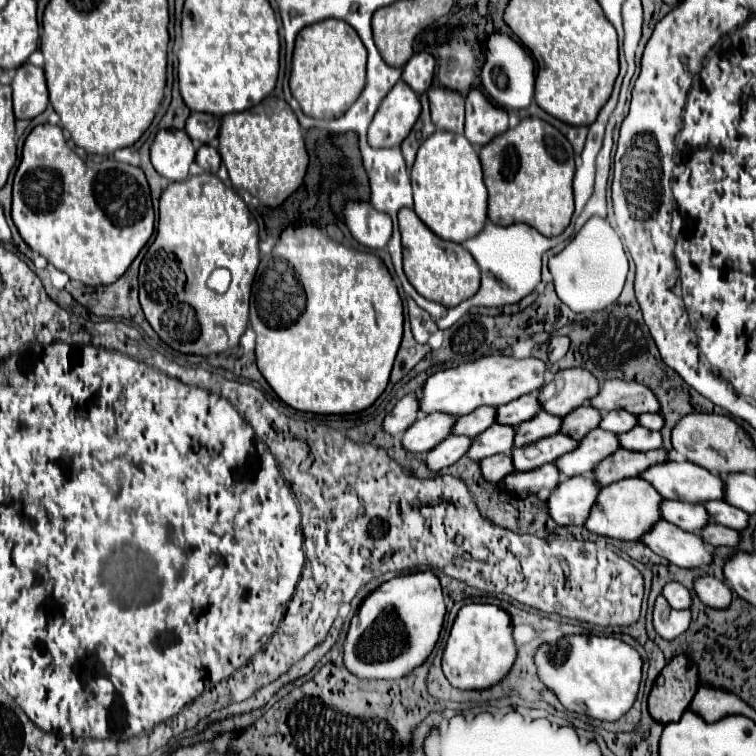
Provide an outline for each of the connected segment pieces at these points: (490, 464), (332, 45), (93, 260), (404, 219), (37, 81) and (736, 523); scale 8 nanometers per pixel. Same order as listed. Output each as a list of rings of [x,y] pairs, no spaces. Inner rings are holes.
[[[495,454],[491,458],[481,460],[481,470],[483,470],[485,480],[489,480],[489,482],[501,482],[515,468],[511,464],[511,454]]]
[[[329,18],[303,28],[295,42],[289,86],[301,110],[311,118],[339,118],[365,88],[367,50],[359,34],[341,20]]]
[[[39,124],[31,130],[23,146],[23,158],[15,172],[13,182],[13,222],[21,238],[33,252],[39,252],[57,270],[65,272],[71,280],[87,286],[107,286],[131,266],[141,248],[149,242],[155,228],[155,214],[147,178],[141,168],[123,164],[111,158],[95,164],[79,158],[63,136],[61,126]]]
[[[413,208],[399,210],[399,228],[403,238],[403,268],[413,288],[427,300],[443,306],[457,306],[479,290],[479,266],[471,252],[461,244],[449,244],[435,236],[415,214]]]
[[[25,62],[13,82],[13,108],[15,108],[15,118],[35,118],[39,116],[47,104],[49,104],[49,92],[47,92],[47,82],[45,82],[45,72],[39,66],[33,66]]]
[[[713,500],[713,502],[705,502],[705,508],[709,510],[711,518],[727,528],[735,528],[735,530],[745,530],[749,526],[749,514],[723,502],[723,500]]]

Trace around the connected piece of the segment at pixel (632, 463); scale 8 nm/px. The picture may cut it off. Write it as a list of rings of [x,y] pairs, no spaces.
[[[619,448],[615,454],[605,458],[597,468],[595,468],[595,478],[599,484],[607,486],[623,478],[631,476],[641,476],[647,468],[667,462],[669,452],[659,448],[659,450],[649,450],[649,452],[631,452],[625,448]]]

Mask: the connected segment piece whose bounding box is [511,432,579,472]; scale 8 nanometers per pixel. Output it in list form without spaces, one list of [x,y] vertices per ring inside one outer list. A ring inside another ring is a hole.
[[[555,434],[551,438],[543,438],[535,444],[529,444],[529,446],[523,446],[523,448],[513,448],[511,454],[513,454],[513,464],[517,470],[521,472],[529,472],[529,470],[535,470],[543,464],[549,464],[549,462],[555,462],[559,456],[567,454],[567,452],[573,452],[577,448],[577,440],[567,436],[567,434]]]

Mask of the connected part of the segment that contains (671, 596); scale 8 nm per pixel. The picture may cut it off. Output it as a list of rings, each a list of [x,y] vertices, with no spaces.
[[[669,582],[669,584],[665,584],[663,596],[665,596],[667,602],[671,604],[671,608],[677,608],[677,610],[691,608],[691,602],[693,602],[691,590],[687,590],[687,588],[685,588],[683,584],[679,584],[679,582]]]

